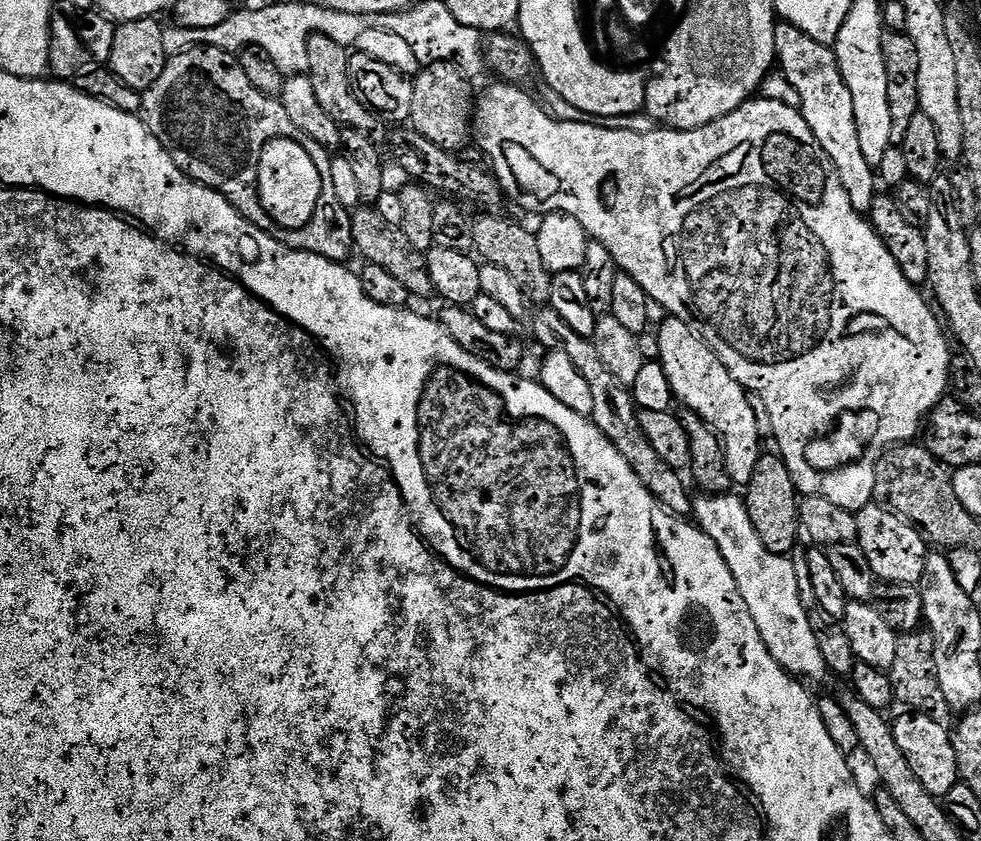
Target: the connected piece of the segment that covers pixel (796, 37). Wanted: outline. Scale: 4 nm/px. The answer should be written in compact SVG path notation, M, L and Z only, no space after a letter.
M787 22L777 23L774 46L776 64L784 71L789 86L796 91L796 96L800 99L798 111L810 126L816 139L816 147L834 169L835 179L836 176L840 179L837 180L839 187L844 188L853 209L860 214L867 213L877 195L878 180L866 158L862 158L862 146L858 143L850 90L836 65L835 51L829 45L814 42L802 30Z

